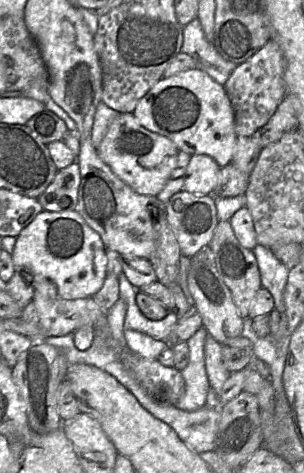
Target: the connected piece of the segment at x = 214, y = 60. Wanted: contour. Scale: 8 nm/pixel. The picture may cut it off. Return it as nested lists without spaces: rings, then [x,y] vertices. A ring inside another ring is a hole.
[[[197,17],[183,26],[181,52],[195,59],[198,69],[207,73],[222,86],[224,86],[230,74],[238,65],[225,60],[219,54],[213,42],[206,38]]]

